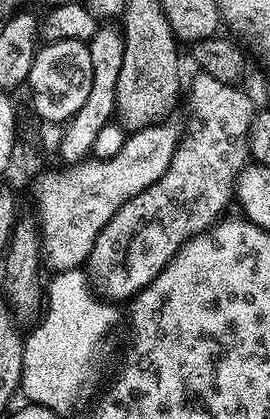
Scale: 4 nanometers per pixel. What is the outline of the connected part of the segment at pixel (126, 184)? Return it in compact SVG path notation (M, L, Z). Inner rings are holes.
M168 125L143 127L125 138L124 147L114 153L114 157L89 157L82 163L61 166L61 171L41 170L35 176L32 199L36 202L36 215L40 218L38 242L42 248L43 266L45 263L52 273L83 268L106 221L110 221L110 217L114 217L130 197L138 197L142 189L148 189L158 181L158 177L162 177L177 142L177 132L172 132Z

